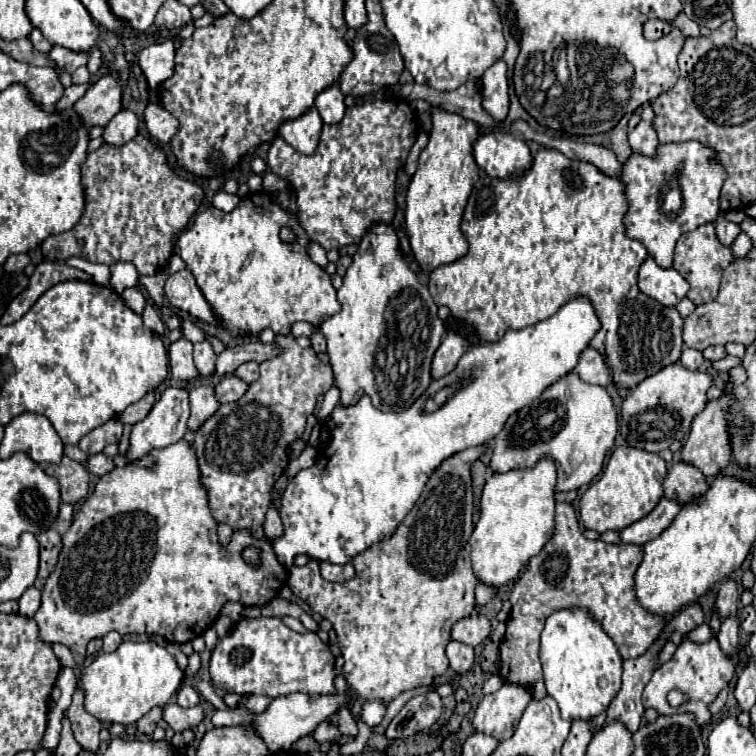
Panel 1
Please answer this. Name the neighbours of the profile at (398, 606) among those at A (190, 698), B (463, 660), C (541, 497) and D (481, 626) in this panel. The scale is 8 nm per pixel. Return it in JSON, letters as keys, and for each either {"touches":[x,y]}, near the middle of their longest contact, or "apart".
{"A":"apart","B":{"touches":[446,655]},"C":{"touches":[469,555]},"D":{"touches":[456,621]}}

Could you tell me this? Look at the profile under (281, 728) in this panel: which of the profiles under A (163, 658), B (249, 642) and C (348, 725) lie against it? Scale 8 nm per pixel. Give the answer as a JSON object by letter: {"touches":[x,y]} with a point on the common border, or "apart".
{"A":"apart","B":{"touches":[305,693]},"C":{"touches":[338,711]}}

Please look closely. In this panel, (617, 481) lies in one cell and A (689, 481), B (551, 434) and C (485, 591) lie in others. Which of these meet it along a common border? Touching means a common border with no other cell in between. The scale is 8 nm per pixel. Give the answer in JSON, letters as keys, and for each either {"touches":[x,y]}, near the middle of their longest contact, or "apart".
{"A":{"touches":[663,480]},"B":{"touches":[596,476]},"C":"apart"}

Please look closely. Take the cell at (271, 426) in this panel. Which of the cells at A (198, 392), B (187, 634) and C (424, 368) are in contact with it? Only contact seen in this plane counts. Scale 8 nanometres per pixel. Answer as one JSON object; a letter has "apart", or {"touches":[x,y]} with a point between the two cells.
{"A":{"touches":[209,417]},"B":{"touches":[203,485]},"C":{"touches":[332,373]}}

